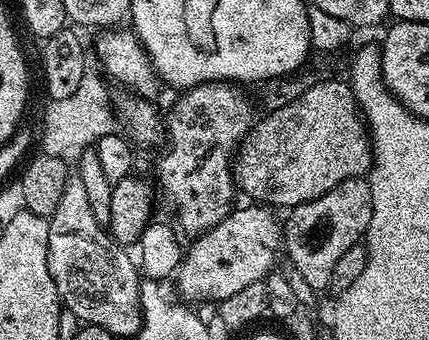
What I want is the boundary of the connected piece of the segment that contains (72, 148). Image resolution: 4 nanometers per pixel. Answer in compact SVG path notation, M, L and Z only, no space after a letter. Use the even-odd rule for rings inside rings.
M88 68L75 93L68 98L49 99L46 102L40 136L43 155L65 160L68 164L77 163L90 145L116 130L116 116L111 105L110 108L108 106L106 99L110 94L105 83L107 81L97 69Z

